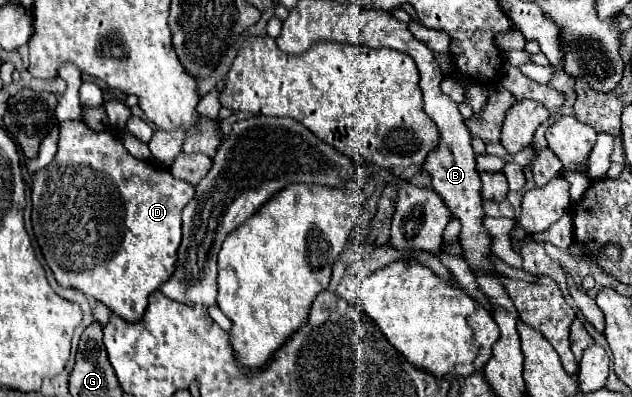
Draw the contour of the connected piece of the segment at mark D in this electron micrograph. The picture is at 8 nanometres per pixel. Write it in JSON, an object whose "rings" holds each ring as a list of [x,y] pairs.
{"rings":[[[84,122],[60,124],[54,160],[32,176],[32,228],[36,242],[62,288],[76,288],[108,306],[126,322],[138,322],[148,296],[170,276],[182,240],[182,208],[192,200],[194,188],[164,168],[148,168],[130,156],[112,132],[92,132]]]}

